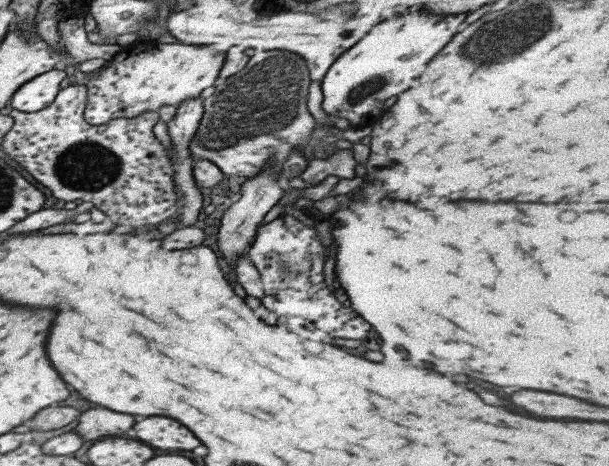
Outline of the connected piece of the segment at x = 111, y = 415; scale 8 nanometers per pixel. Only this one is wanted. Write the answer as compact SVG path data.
M94 408L78 418L78 426L74 428L74 432L78 432L84 440L98 440L102 436L120 436L126 430L130 430L134 422L136 420L130 414Z

